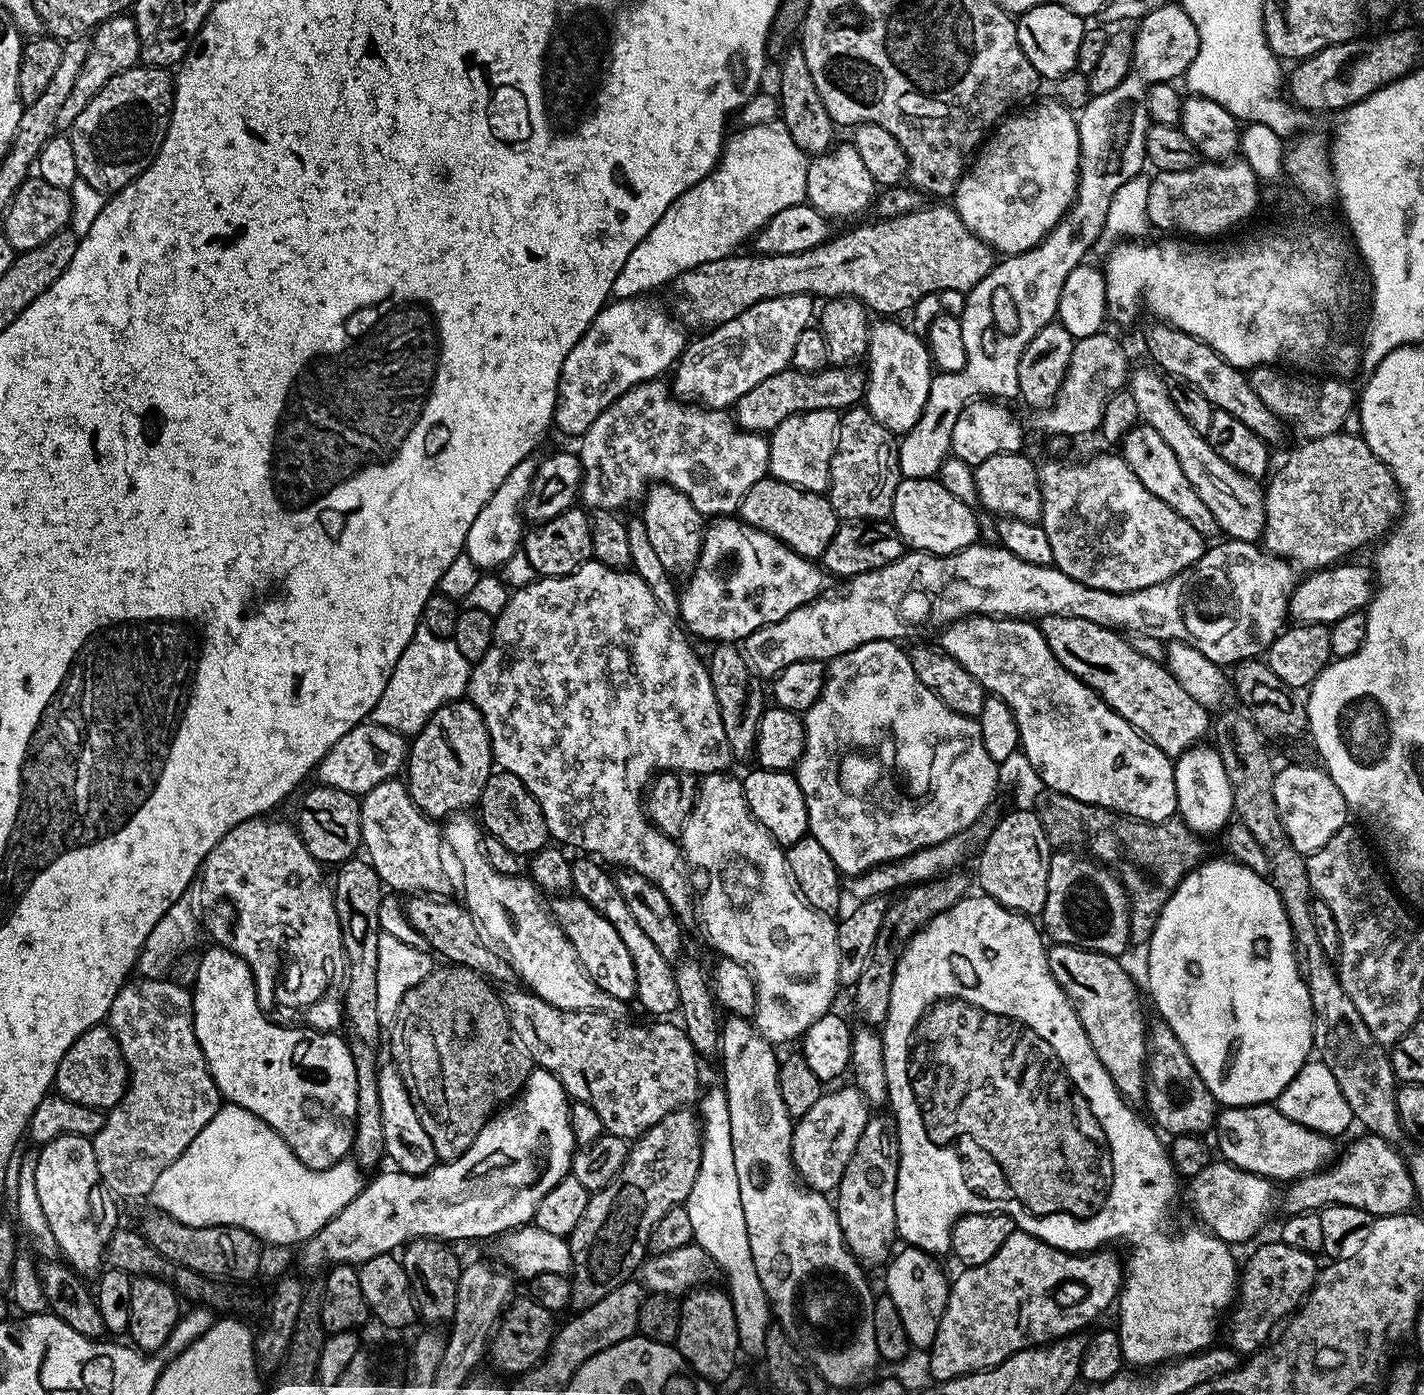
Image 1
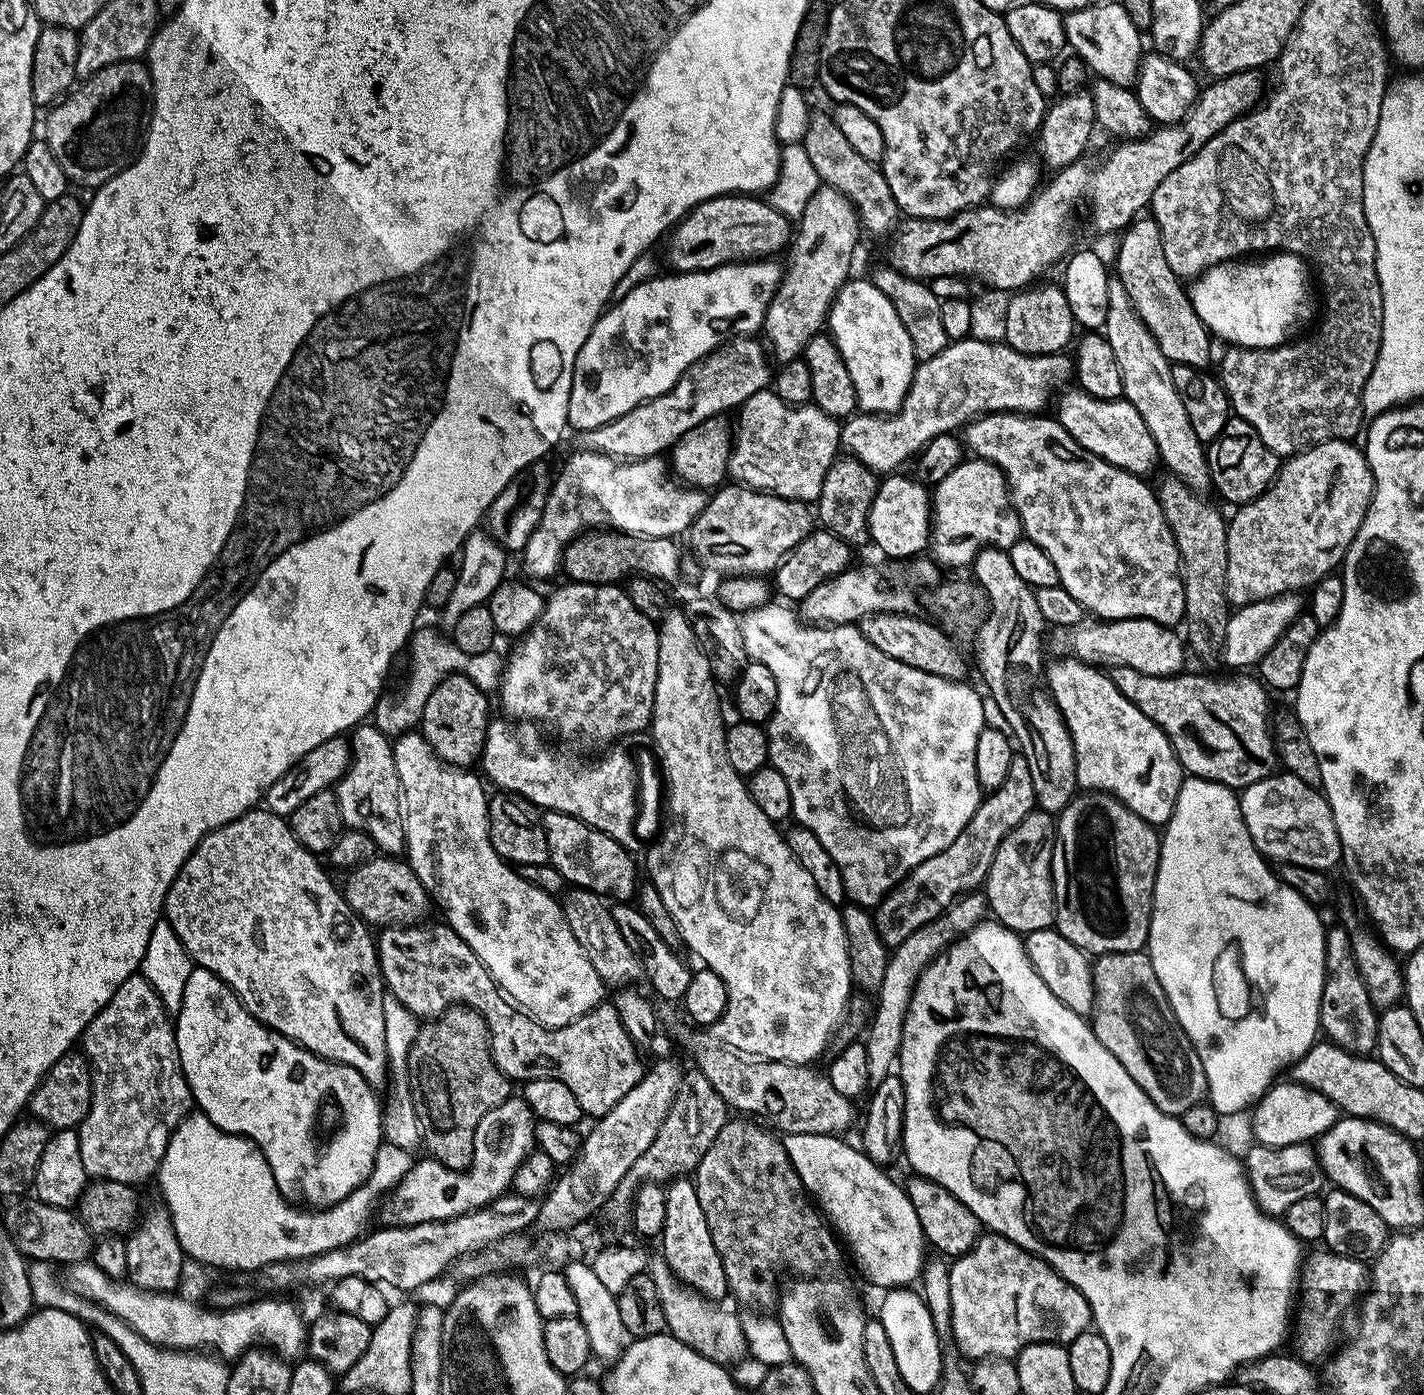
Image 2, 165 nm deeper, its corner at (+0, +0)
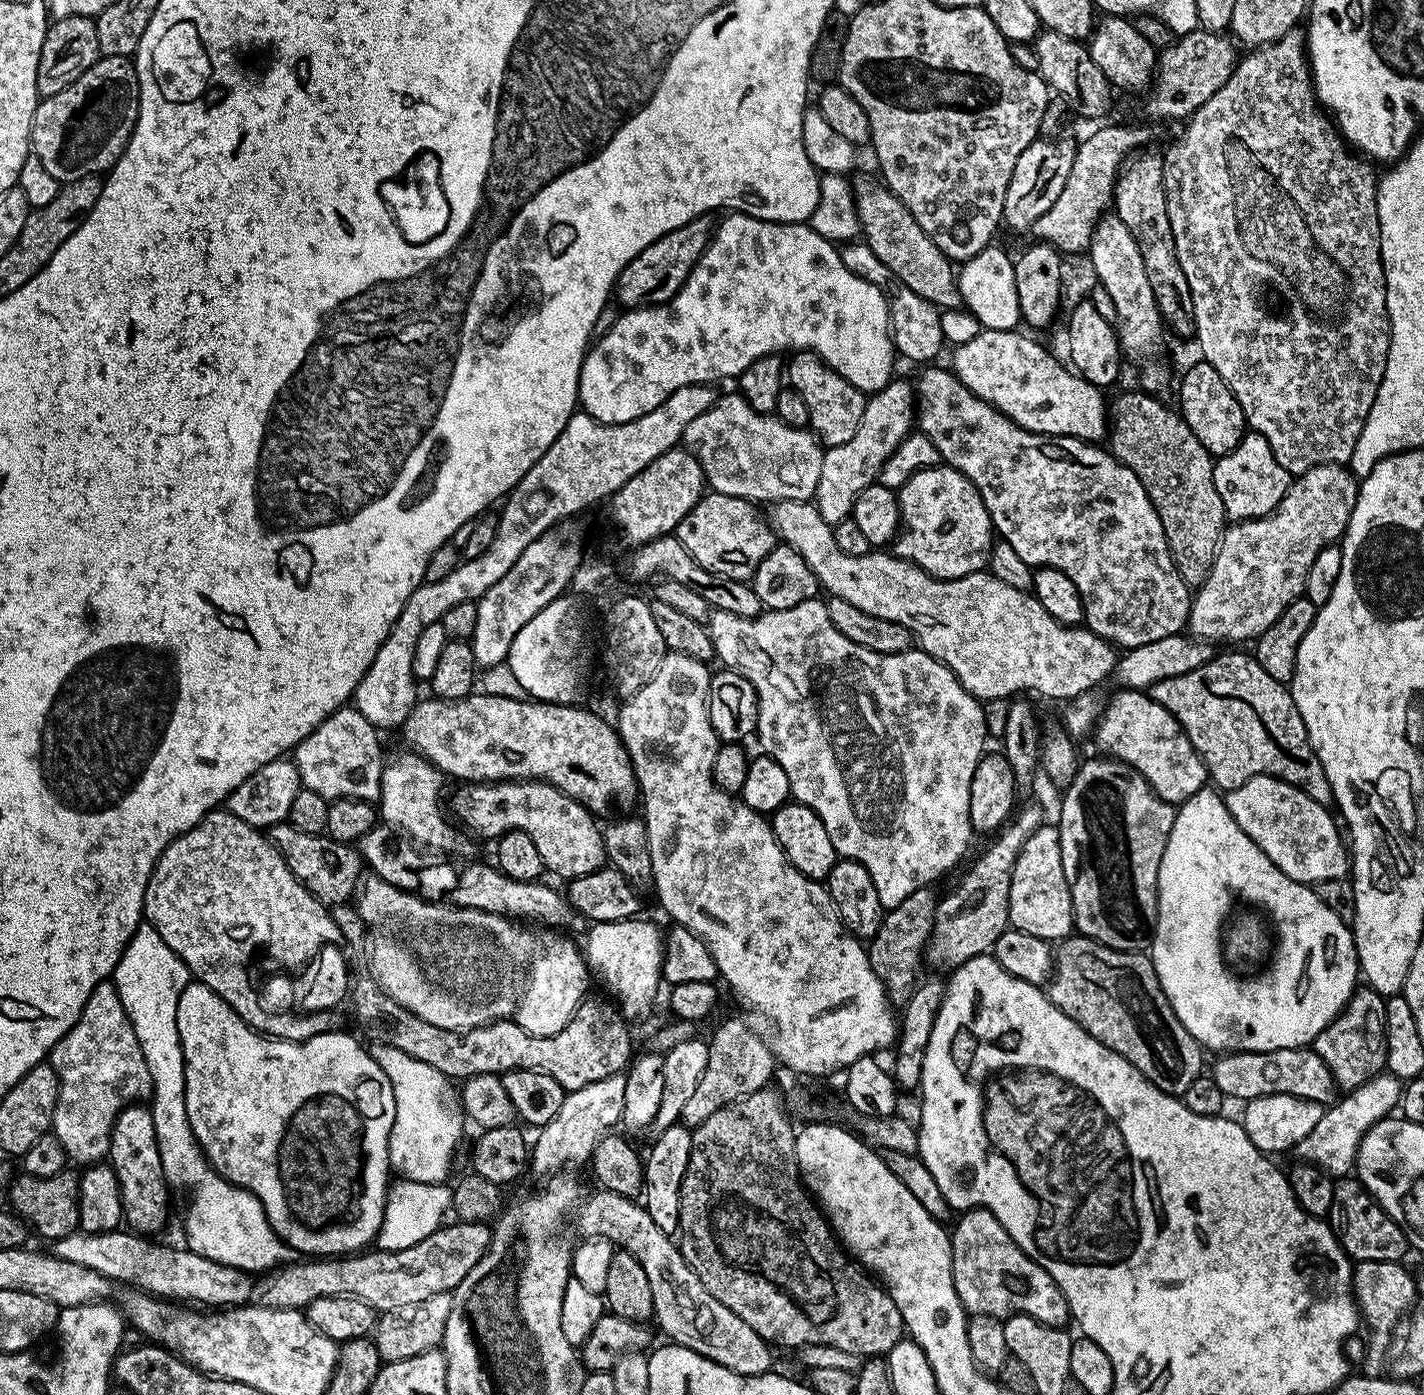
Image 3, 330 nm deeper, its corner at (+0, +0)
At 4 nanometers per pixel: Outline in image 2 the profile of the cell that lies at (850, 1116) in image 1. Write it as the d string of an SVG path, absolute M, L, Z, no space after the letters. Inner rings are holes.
M973 890L961 895L960 899L954 901L934 922L914 930L914 934L910 934L910 938L906 938L906 942L891 949L886 974L882 977L880 988L874 993L876 1009L874 1007L871 1009L866 1035L862 1040L866 1050L866 1070L868 1071L869 1085L875 1086L878 1082L882 1082L882 1078L893 1075L894 1069L897 1067L900 1047L902 1046L902 1030L906 1022L910 998L920 975L952 943L985 919L987 912L987 900L979 891Z

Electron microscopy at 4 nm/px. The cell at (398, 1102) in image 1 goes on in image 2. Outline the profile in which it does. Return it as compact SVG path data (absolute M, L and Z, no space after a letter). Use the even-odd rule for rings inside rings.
M253 810L243 812L239 818L230 821L226 826L208 833L198 847L188 855L188 860L182 870L174 878L164 900L163 915L168 924L178 934L182 946L192 957L193 965L210 970L222 982L226 982L232 992L244 1003L244 1008L254 1019L259 1020L265 1028L272 1029L293 1040L308 1052L313 1052L321 1060L330 1060L350 1066L366 1078L366 1082L373 1088L380 1090L389 1079L388 1055L386 1054L386 1018L382 1018L382 1006L386 995L383 974L380 972L377 956L377 941L373 933L370 934L369 925L365 924L356 911L344 900L344 893L339 887L332 885L330 877L324 873L317 857L298 842L292 833L291 823L285 817L267 810Z

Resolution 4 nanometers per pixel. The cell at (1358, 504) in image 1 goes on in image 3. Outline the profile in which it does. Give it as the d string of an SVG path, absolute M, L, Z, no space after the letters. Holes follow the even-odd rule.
M1345 465L1314 466L1289 483L1288 492L1270 515L1229 523L1220 537L1220 547L1208 577L1192 596L1187 631L1195 639L1205 642L1255 641L1257 636L1264 633L1266 626L1270 626L1270 622L1274 622L1274 618L1278 618L1278 614L1282 614L1282 610L1286 610L1286 606L1290 606L1290 602L1303 593L1306 574L1310 566L1314 566L1314 558L1318 558L1327 544L1335 544L1343 537L1356 505L1357 491L1357 477Z

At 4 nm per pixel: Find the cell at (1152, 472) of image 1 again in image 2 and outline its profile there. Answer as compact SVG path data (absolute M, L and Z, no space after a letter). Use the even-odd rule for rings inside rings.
M1079 386L1072 387L1059 393L1054 404L1054 416L1071 434L1074 442L1090 450L1090 454L1098 454L1098 458L1141 478L1147 477L1147 472L1154 471L1156 464L1158 468L1160 452L1146 422L1142 422L1142 414L1134 410L1129 400L1099 400Z

